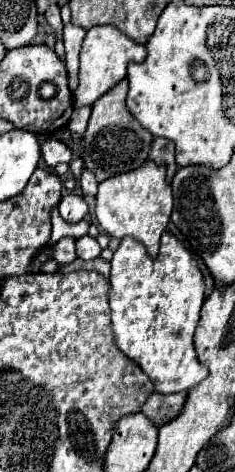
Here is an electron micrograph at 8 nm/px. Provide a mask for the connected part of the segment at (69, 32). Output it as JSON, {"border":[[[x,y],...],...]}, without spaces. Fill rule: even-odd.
{"border":[[[74,23],[64,25],[62,29],[62,41],[66,47],[66,67],[70,75],[70,89],[76,89],[76,71],[78,71],[78,53],[80,53],[80,43],[86,35],[84,27],[78,27]]]}

